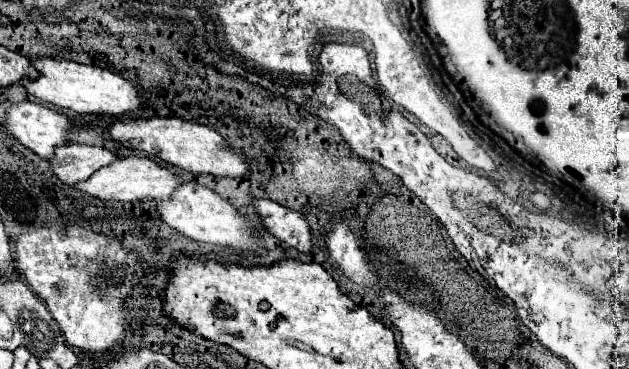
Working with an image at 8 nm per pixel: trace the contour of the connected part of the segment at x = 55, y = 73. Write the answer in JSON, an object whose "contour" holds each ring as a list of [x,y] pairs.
{"contour":[[[37,57],[37,59],[29,59],[29,61],[39,71],[39,77],[37,79],[23,77],[19,85],[25,89],[25,93],[29,93],[41,101],[53,103],[63,109],[71,109],[79,115],[105,113],[105,115],[121,117],[123,113],[133,113],[133,111],[141,109],[141,99],[139,99],[135,87],[117,73],[111,73],[101,67],[81,65],[75,61],[53,59],[53,57]]]}

